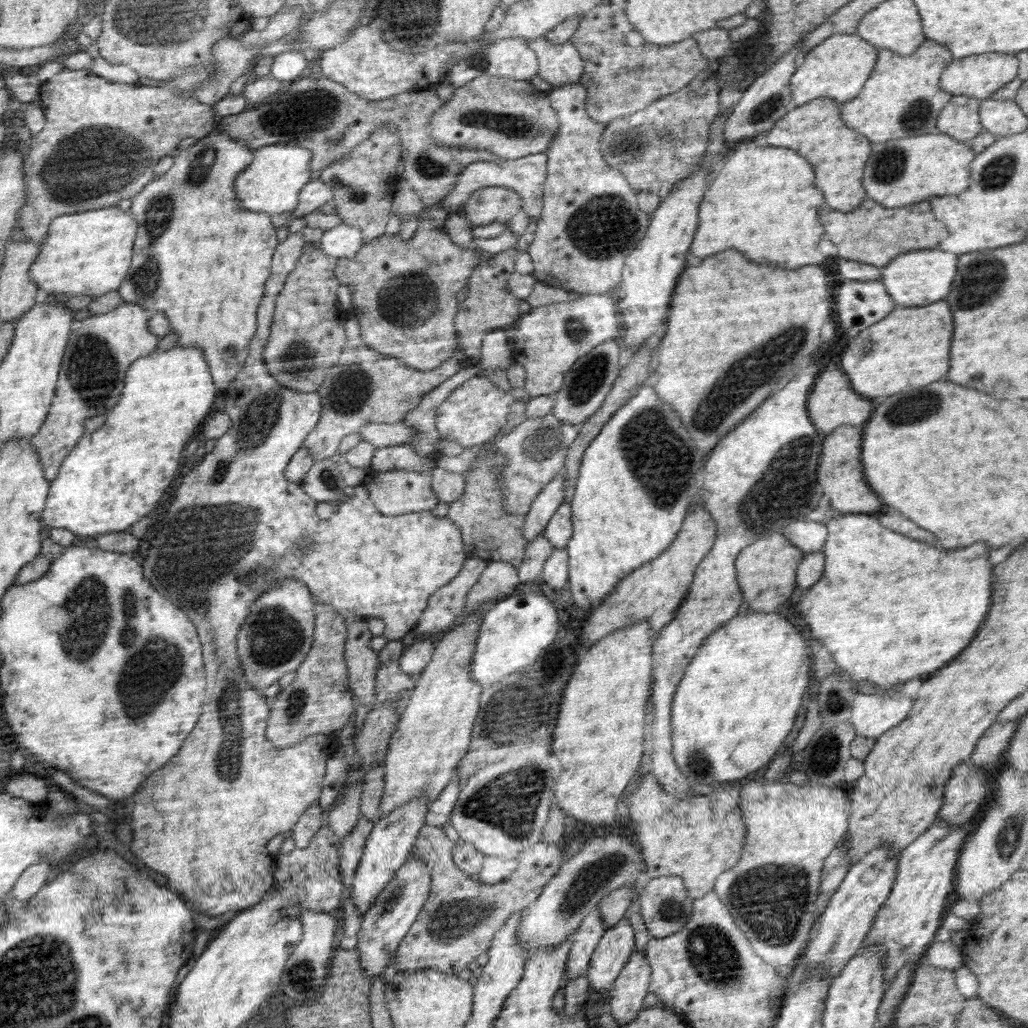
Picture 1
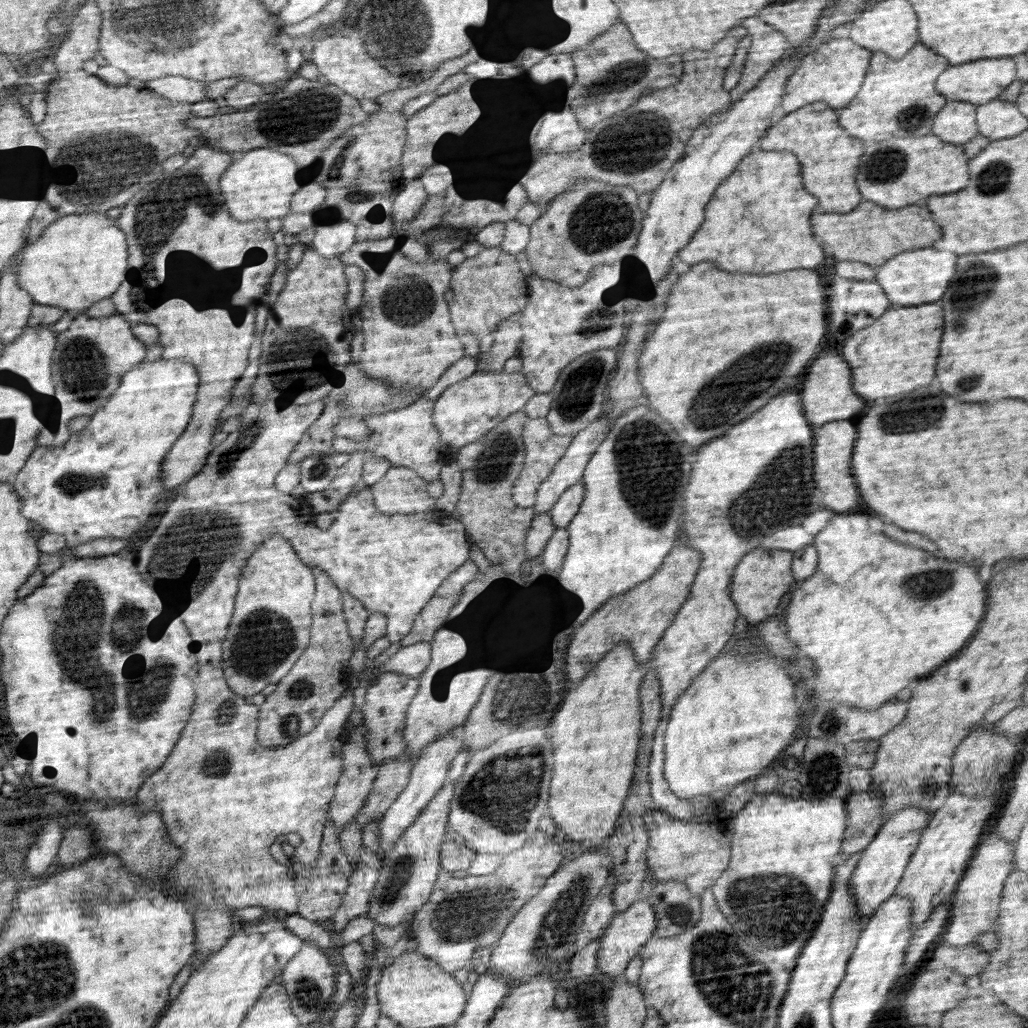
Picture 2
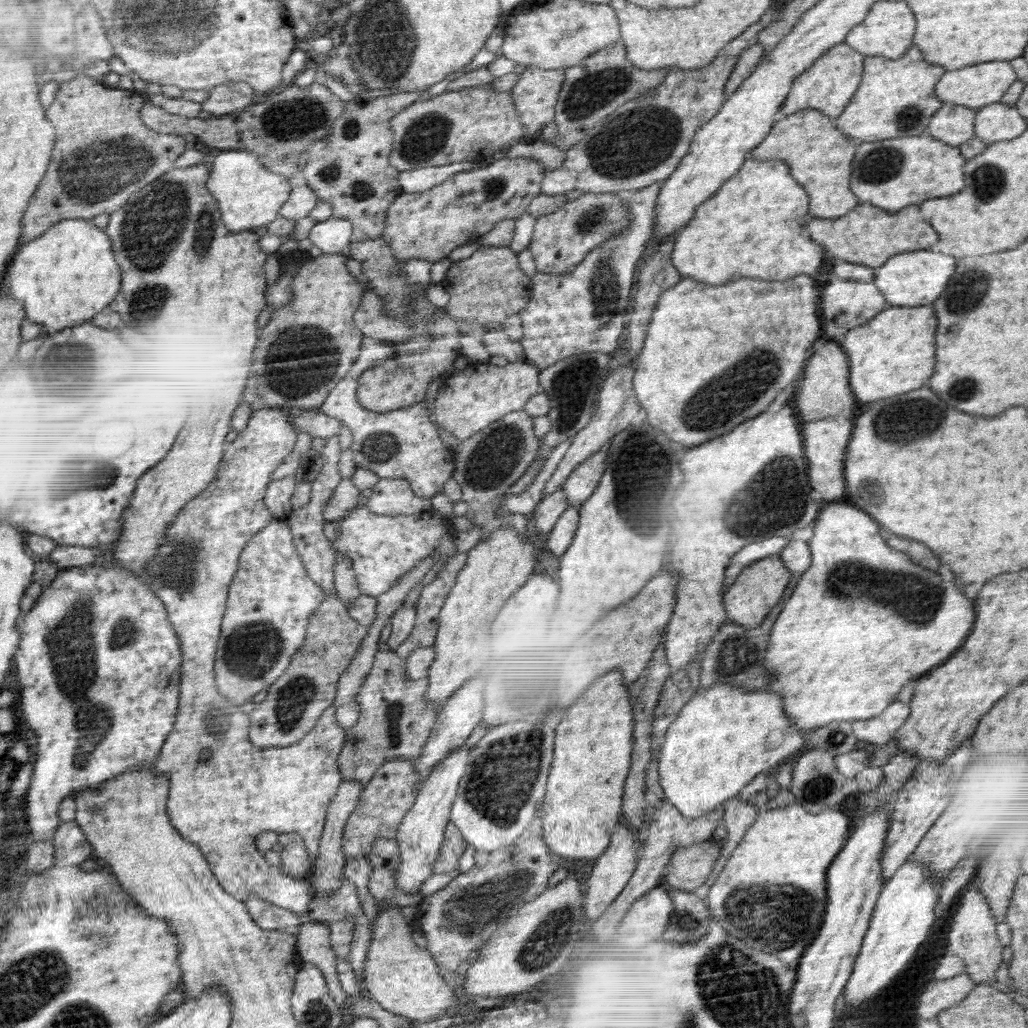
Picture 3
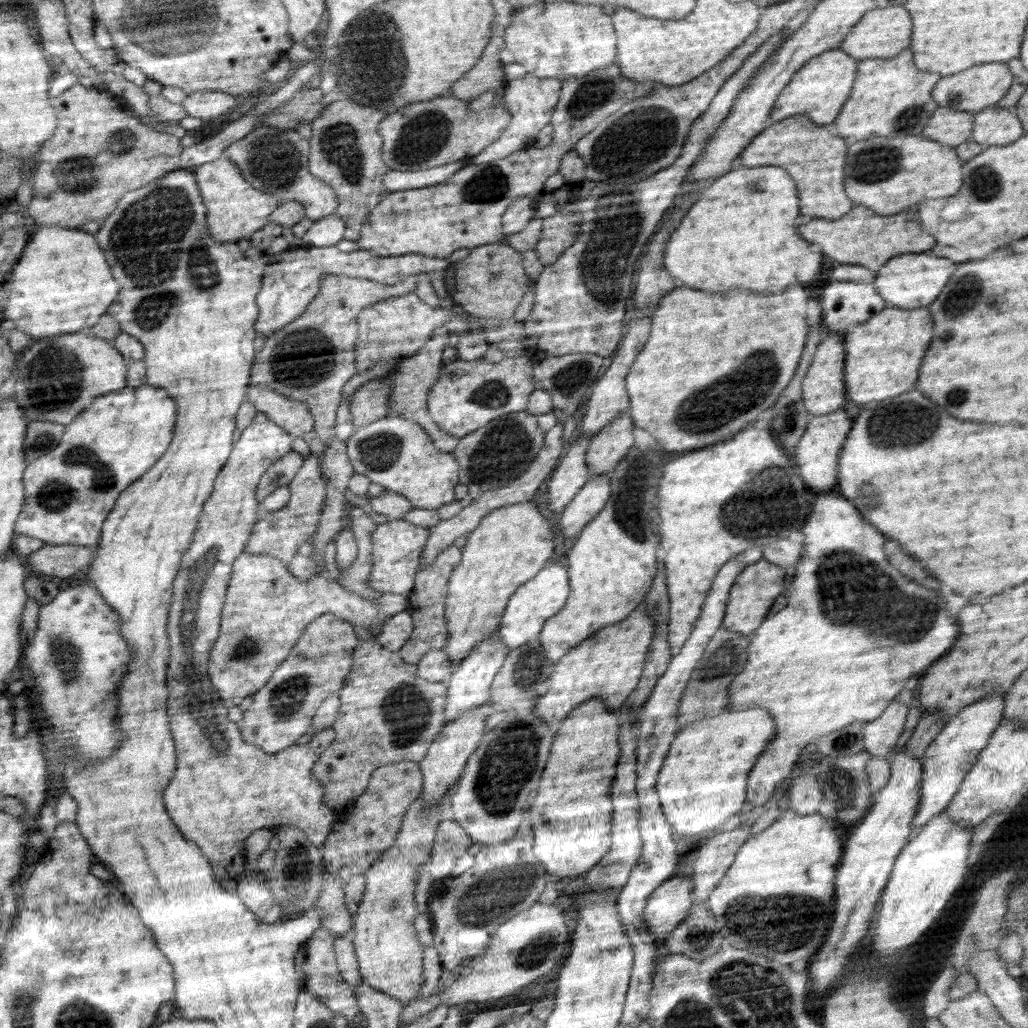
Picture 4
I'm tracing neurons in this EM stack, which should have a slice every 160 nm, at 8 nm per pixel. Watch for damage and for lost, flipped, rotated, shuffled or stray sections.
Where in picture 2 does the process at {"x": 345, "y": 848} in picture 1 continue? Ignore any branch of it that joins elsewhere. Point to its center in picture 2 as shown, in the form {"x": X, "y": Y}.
{"x": 356, "y": 903}

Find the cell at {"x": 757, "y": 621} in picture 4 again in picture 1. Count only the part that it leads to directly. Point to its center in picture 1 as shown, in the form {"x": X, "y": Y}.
{"x": 767, "y": 569}

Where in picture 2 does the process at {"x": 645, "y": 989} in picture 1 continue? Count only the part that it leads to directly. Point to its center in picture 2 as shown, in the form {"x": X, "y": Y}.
{"x": 626, "y": 1011}

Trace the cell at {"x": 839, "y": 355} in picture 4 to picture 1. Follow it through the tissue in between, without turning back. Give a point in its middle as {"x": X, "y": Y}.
{"x": 832, "y": 403}

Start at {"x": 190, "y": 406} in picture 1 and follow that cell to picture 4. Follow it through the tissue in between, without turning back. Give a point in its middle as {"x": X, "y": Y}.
{"x": 69, "y": 493}

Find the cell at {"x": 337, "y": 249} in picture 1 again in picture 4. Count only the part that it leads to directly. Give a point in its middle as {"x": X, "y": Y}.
{"x": 327, "y": 232}

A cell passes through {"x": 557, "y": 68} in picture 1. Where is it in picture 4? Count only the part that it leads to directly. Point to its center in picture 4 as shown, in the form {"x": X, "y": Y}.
{"x": 532, "y": 101}

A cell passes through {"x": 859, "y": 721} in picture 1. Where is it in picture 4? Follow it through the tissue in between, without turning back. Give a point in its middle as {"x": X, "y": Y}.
{"x": 881, "y": 735}

